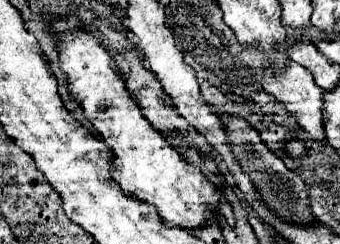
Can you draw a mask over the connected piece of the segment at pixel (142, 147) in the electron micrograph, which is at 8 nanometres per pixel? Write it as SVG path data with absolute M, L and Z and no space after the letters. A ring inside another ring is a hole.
M73 17L53 21L51 31L59 35L57 51L61 57L61 69L69 79L73 99L83 107L87 119L101 133L103 141L115 155L111 175L121 185L123 193L155 205L165 225L171 227L201 227L215 217L215 209L221 209L221 213L233 225L235 217L223 193L207 181L197 164L181 158L176 148L171 147L163 135L141 115L141 109L125 89L125 83L113 67L105 47L95 37L81 31L79 21ZM207 209L211 209L211 213Z

